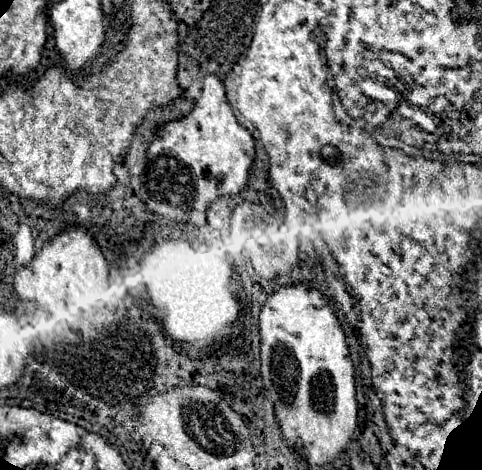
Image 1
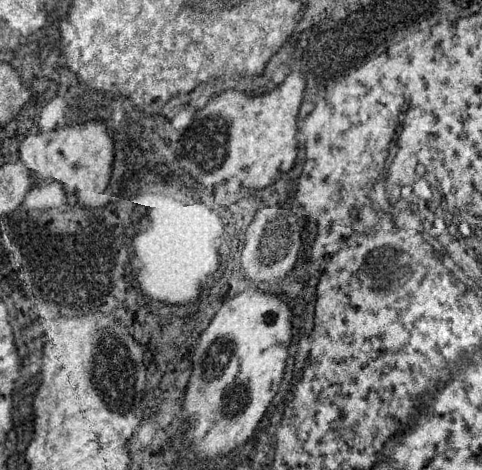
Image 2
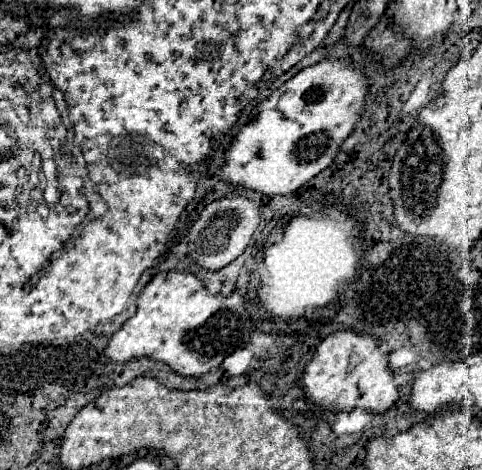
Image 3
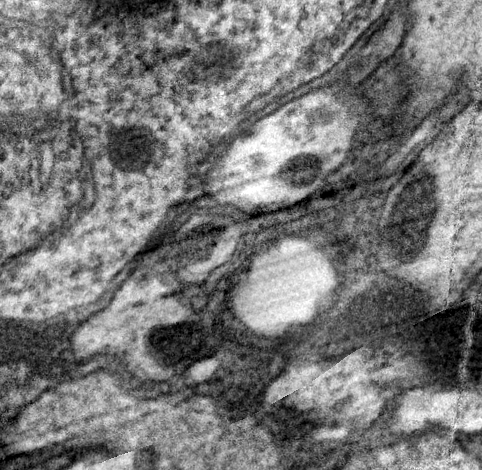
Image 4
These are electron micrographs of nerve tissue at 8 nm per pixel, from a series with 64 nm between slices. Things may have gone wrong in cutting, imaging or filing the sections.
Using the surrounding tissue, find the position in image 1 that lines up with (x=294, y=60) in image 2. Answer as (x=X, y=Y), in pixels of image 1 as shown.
(x=195, y=56)

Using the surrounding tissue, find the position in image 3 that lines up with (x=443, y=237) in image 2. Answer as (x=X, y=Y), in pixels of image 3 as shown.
(x=67, y=159)

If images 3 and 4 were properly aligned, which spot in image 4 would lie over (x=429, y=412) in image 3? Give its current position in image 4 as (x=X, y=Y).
(x=415, y=430)

